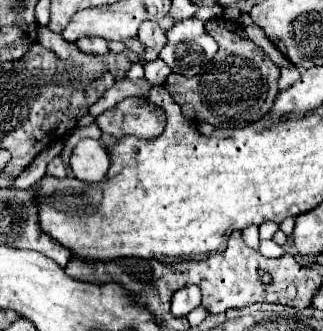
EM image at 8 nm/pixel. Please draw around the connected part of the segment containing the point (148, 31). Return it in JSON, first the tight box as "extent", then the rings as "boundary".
{"extent":[138,22,166,62],"boundary":[[[142,22],[138,30],[138,40],[148,48],[142,56],[140,62],[144,60],[154,60],[158,56],[158,50],[166,46],[166,30],[160,26],[160,22]]]}

